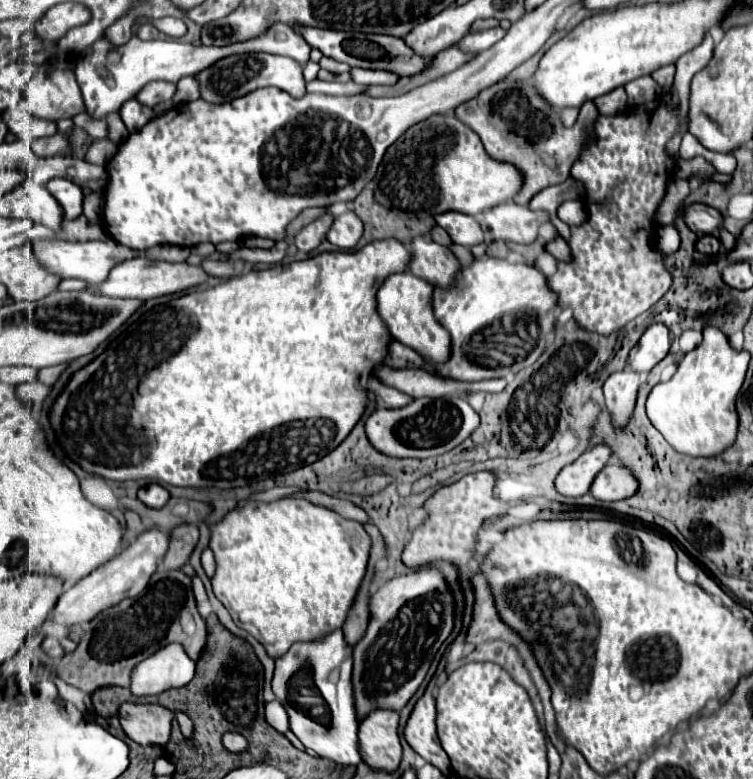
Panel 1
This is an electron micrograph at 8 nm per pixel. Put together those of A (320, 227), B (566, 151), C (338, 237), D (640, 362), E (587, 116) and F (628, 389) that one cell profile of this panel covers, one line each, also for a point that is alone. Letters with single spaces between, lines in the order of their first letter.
A
B E
C
D
F

